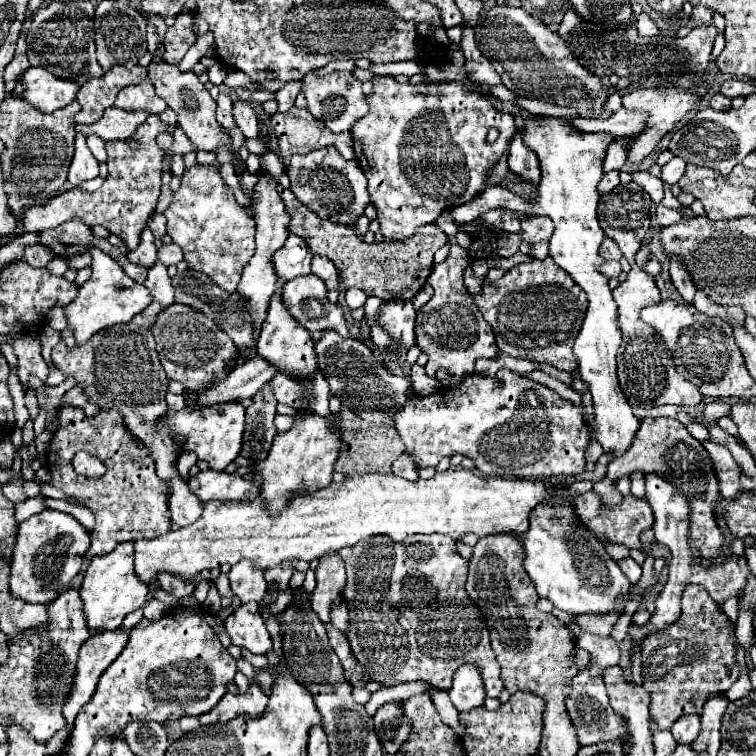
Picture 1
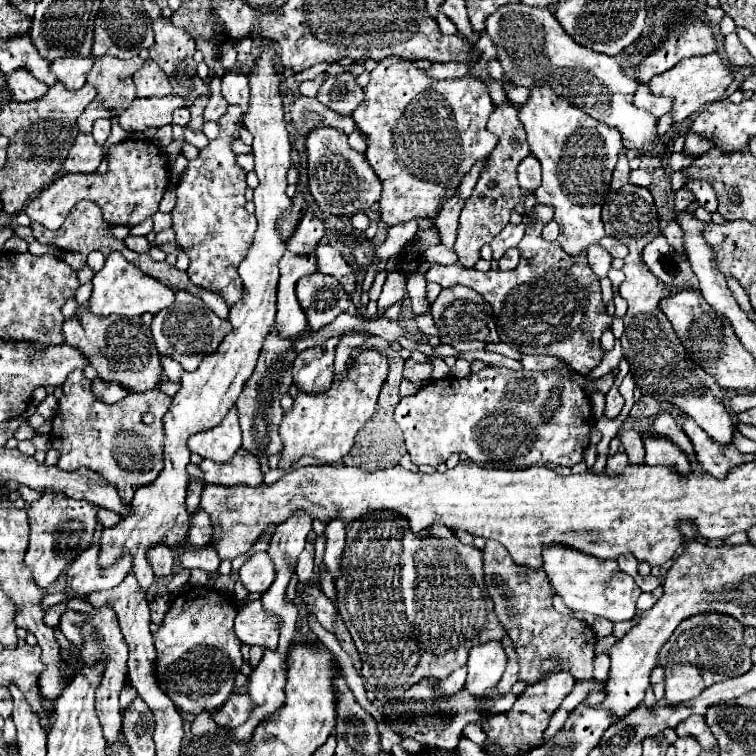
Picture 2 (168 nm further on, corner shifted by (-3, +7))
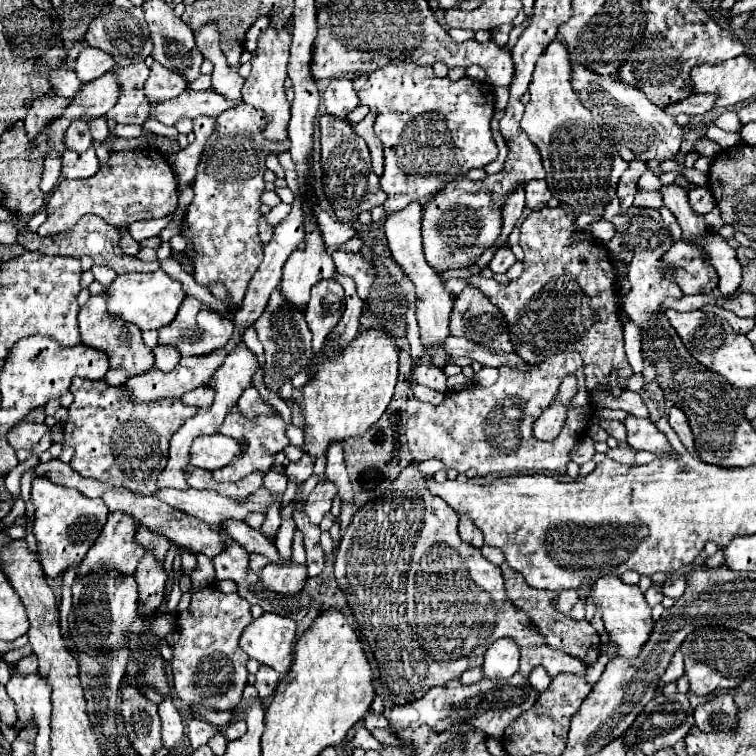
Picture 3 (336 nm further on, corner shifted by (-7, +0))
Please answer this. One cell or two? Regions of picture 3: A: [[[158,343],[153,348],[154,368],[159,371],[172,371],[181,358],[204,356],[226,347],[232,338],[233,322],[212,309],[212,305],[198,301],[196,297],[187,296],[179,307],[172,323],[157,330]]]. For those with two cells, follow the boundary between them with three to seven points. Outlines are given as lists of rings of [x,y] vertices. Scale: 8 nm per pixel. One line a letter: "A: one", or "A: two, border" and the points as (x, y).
A: two, border (159, 344), (171, 344), (181, 357)

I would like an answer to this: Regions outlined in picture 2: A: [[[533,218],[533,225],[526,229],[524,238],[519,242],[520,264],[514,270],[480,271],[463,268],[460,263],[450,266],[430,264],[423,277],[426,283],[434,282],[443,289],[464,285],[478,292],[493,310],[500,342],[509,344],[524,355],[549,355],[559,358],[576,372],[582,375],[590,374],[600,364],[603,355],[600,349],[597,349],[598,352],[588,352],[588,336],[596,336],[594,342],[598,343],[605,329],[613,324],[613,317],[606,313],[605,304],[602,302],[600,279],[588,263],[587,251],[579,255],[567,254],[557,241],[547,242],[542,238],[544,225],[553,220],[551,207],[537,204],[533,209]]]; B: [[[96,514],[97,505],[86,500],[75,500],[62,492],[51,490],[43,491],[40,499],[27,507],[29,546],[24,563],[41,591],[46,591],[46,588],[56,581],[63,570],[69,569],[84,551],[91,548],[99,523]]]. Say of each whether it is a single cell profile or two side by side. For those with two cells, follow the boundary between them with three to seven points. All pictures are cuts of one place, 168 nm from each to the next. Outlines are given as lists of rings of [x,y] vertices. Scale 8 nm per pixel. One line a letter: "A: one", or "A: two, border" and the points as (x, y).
A: one
B: one

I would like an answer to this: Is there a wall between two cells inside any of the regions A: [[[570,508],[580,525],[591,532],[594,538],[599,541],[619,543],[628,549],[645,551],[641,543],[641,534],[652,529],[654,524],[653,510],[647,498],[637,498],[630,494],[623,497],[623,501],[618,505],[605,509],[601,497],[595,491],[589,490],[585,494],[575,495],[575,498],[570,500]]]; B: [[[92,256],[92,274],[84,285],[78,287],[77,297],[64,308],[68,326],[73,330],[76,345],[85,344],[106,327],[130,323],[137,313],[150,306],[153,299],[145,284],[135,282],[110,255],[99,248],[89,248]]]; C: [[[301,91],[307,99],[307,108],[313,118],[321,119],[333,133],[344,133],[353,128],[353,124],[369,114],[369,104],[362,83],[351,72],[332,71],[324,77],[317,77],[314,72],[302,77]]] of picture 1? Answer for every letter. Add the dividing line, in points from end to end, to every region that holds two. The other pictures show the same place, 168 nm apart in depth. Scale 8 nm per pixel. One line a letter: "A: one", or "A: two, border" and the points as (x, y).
A: one
B: one
C: one

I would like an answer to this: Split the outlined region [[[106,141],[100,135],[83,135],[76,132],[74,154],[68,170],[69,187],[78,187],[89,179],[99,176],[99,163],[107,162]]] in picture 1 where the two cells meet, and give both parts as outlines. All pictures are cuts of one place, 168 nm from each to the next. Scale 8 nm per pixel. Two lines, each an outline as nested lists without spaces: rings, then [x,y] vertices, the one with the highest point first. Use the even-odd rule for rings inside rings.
[[[76,132],[73,159],[67,176],[69,187],[78,187],[83,181],[95,179],[99,176],[99,165],[87,145],[86,135]]]
[[[88,135],[86,136],[86,142],[93,155],[93,158],[97,159],[97,162],[107,162],[107,153],[105,150],[106,141],[102,139],[100,135]]]

